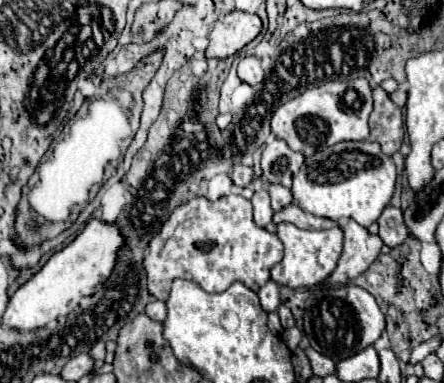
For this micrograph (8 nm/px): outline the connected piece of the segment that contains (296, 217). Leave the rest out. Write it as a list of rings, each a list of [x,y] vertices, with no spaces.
[[[289,204],[285,206],[281,212],[277,212],[273,216],[273,222],[279,224],[279,222],[291,222],[295,224],[297,228],[305,228],[305,230],[327,230],[331,226],[341,226],[339,222],[335,220],[329,220],[329,218],[317,218],[301,208],[297,208],[295,204]]]

